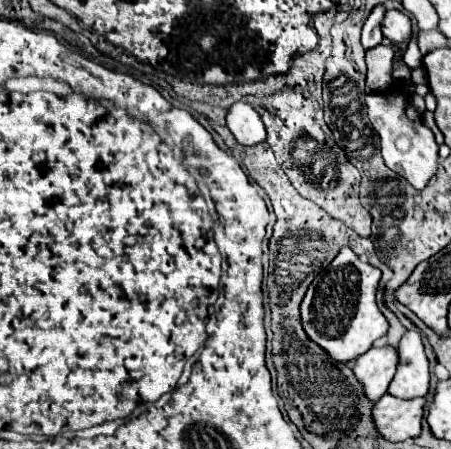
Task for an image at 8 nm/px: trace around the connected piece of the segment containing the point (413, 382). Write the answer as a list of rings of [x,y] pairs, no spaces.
[[[406,332],[400,338],[398,358],[400,358],[400,366],[396,370],[394,380],[390,382],[388,394],[402,400],[426,396],[430,372],[428,372],[424,346],[422,346],[422,336],[418,332]]]

